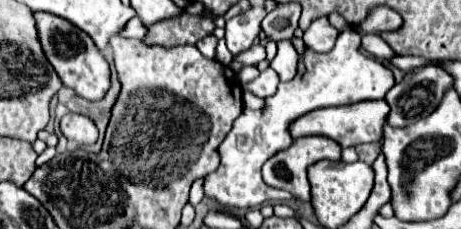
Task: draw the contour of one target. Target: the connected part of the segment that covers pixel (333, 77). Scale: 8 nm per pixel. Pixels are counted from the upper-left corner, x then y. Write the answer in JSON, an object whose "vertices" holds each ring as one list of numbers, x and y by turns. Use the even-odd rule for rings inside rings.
{"vertices":[[346,29,338,35,338,41,332,51,328,53,314,53,306,51,304,59,298,63,298,73,292,81,280,83,278,93,266,99,266,107,262,111,242,111,236,119,232,131,220,145,220,167,206,177,204,193,206,197,216,199,220,205,248,209,258,207,266,201,290,201,294,199,282,189,268,187,262,181,260,167,280,149,292,145,292,137,288,127,300,115,320,107,334,107,334,105,352,105,358,101,372,101,384,99,384,95,394,87,394,73,384,63,362,55,356,47,356,31]]}

